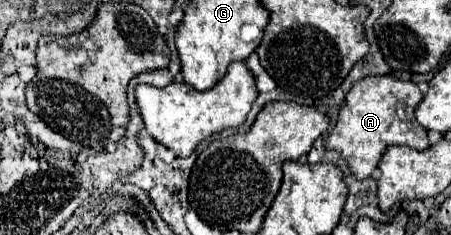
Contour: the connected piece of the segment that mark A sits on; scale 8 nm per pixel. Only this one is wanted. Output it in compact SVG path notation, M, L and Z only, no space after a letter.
M392 75L364 77L352 85L340 107L336 127L324 139L324 147L338 151L346 161L348 169L356 179L370 177L388 145L406 145L418 151L430 147L426 139L426 129L416 123L414 109L422 101L422 93L416 83L400 81Z

